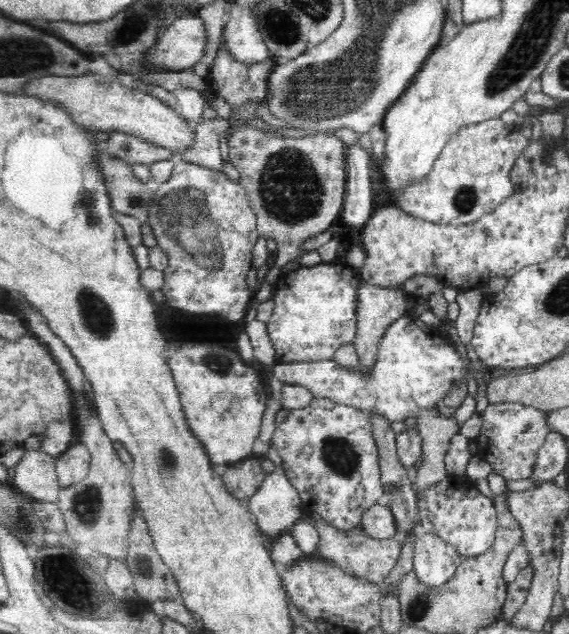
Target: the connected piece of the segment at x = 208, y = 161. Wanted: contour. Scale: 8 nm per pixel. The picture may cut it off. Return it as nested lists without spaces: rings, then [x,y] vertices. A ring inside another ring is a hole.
[[[217,118],[203,120],[197,123],[195,130],[195,144],[183,152],[177,160],[183,160],[191,164],[198,164],[211,170],[222,170],[223,159],[219,153],[219,139],[225,136],[229,128],[229,119]]]

